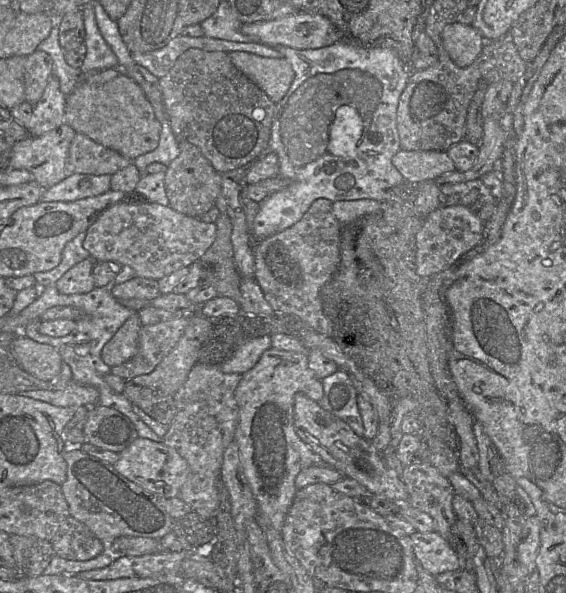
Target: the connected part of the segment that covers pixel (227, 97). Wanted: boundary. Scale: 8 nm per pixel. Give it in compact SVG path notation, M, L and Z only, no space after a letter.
M189 49L179 56L172 69L159 79L159 88L171 130L178 140L197 146L220 174L258 160L268 150L276 103L231 62L226 52Z

